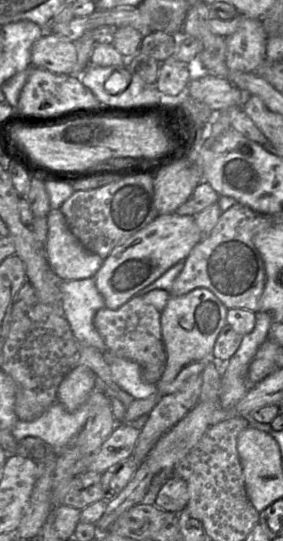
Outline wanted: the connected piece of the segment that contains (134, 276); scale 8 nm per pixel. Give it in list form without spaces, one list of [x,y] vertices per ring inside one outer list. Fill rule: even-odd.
[[[176,212],[158,215],[144,229],[118,244],[93,276],[96,288],[104,299],[104,308],[120,308],[173,265],[184,261],[202,239],[194,216],[178,215]]]

